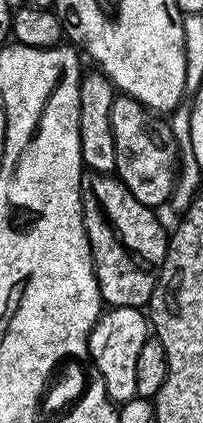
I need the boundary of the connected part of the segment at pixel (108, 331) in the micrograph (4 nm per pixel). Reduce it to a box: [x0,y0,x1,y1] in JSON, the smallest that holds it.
[88,307,150,404]

